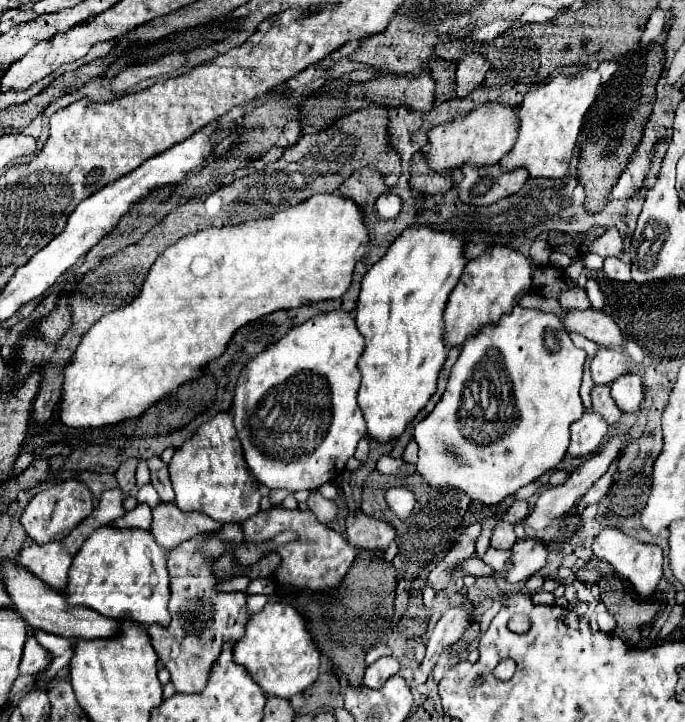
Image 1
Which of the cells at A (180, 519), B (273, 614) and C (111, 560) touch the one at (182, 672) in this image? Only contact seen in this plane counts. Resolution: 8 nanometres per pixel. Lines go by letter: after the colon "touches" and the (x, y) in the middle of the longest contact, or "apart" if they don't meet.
A: touches (190, 538)
B: touches (245, 630)
C: touches (168, 600)

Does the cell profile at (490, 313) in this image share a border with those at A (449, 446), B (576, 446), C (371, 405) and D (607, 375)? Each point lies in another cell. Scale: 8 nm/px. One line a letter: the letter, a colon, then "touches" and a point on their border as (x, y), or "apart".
A: touches (488, 323)
B: apart
C: touches (446, 306)
D: apart

